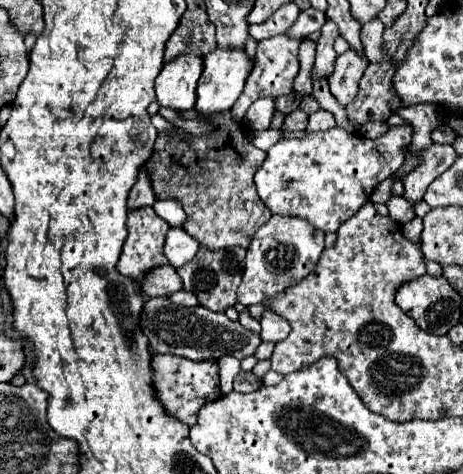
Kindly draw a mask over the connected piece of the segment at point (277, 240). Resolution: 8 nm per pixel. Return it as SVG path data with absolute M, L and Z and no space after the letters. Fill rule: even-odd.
M271 216L271 220L257 230L251 240L251 246L247 248L243 282L237 290L239 302L263 304L309 276L315 270L323 252L323 238L325 234L321 230L315 230L309 222L301 218Z

